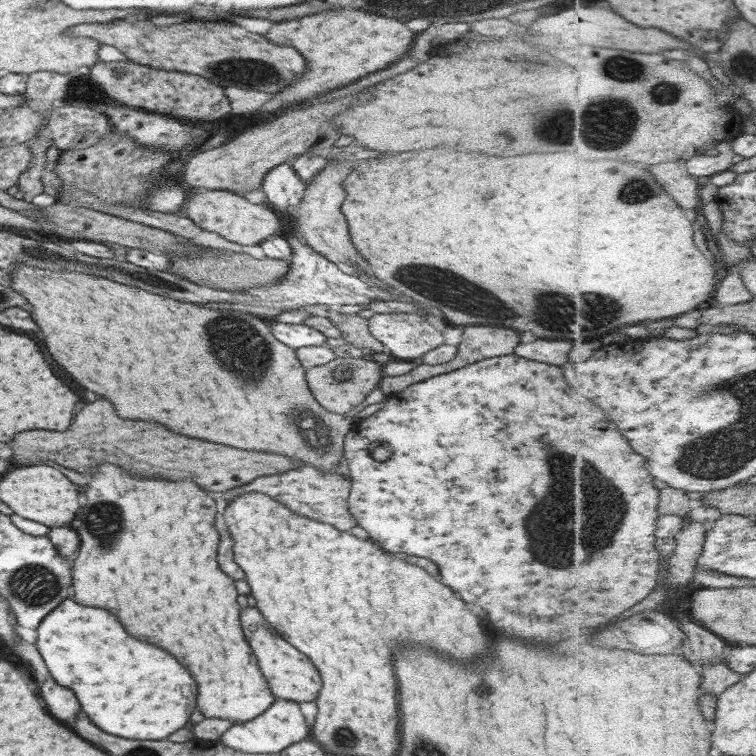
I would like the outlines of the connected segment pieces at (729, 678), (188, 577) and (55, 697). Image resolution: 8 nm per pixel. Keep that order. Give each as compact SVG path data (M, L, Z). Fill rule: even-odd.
M726 659L721 662L713 662L713 664L704 664L702 666L704 674L703 686L705 692L714 694L718 697L724 694L729 688L732 688L745 679L745 675L736 672L729 666Z
M104 463L94 474L94 480L88 484L86 490L86 504L80 508L78 516L76 516L76 524L74 530L80 534L80 550L78 556L72 564L72 598L78 604L84 606L98 606L98 608L106 608L110 612L118 612L118 620L122 622L122 626L126 626L126 630L142 640L142 642L150 642L150 644L162 644L160 648L170 652L180 664L186 666L186 670L194 676L196 684L198 684L198 708L206 718L224 718L232 723L242 723L251 721L253 718L260 716L266 712L274 704L275 696L270 692L270 686L266 682L266 678L260 672L258 660L252 652L252 648L248 646L244 632L240 628L240 606L236 602L236 586L234 580L230 576L226 576L216 560L216 550L218 550L218 530L214 528L214 514L216 514L216 504L212 498L206 496L204 490L200 490L196 484L192 482L168 482L168 480L138 480L138 478L130 478L122 468L118 468L115 464Z
M48 680L42 684L40 694L46 700L46 706L52 712L52 716L70 724L74 722L76 714L80 712L80 706L70 690L66 690L64 686L58 686L54 680Z

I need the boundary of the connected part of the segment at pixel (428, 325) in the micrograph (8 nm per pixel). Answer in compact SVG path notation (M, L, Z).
M374 313L368 319L369 331L386 348L390 355L406 361L417 361L425 352L444 345L444 335L426 316L415 313Z

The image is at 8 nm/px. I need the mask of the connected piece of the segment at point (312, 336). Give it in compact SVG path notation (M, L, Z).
M276 322L271 326L273 335L287 347L297 349L305 346L320 346L326 343L327 337L318 330L300 324Z

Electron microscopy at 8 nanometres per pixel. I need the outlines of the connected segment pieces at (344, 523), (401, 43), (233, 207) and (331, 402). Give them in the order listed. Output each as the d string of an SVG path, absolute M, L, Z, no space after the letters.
M305 465L283 473L256 478L256 480L248 484L240 485L240 488L230 489L224 494L224 500L232 502L244 492L262 492L286 505L286 508L289 508L292 513L312 518L312 520L318 520L318 522L332 524L338 530L346 531L356 526L355 518L352 518L350 511L348 511L350 478L344 477L340 472L334 470L323 472L312 465Z
M338 10L274 24L266 38L272 38L272 42L278 46L294 46L306 58L308 70L292 84L288 84L284 92L278 92L273 99L258 108L256 114L270 114L282 108L288 110L294 104L321 96L322 92L325 94L350 82L354 83L366 74L386 68L390 62L400 60L408 52L414 40L414 32L410 32L400 20L394 18L368 14L362 10Z
M189 190L183 204L185 216L204 230L216 232L222 238L242 246L260 244L270 236L282 234L280 220L272 209L264 204L254 204L242 194L227 190Z
M349 355L337 356L326 364L307 369L305 379L314 398L327 411L343 415L350 412L352 408L356 408L358 404L362 404L368 394L378 387L381 378L384 376L384 367L385 364L378 363L370 357L352 359L349 358Z

